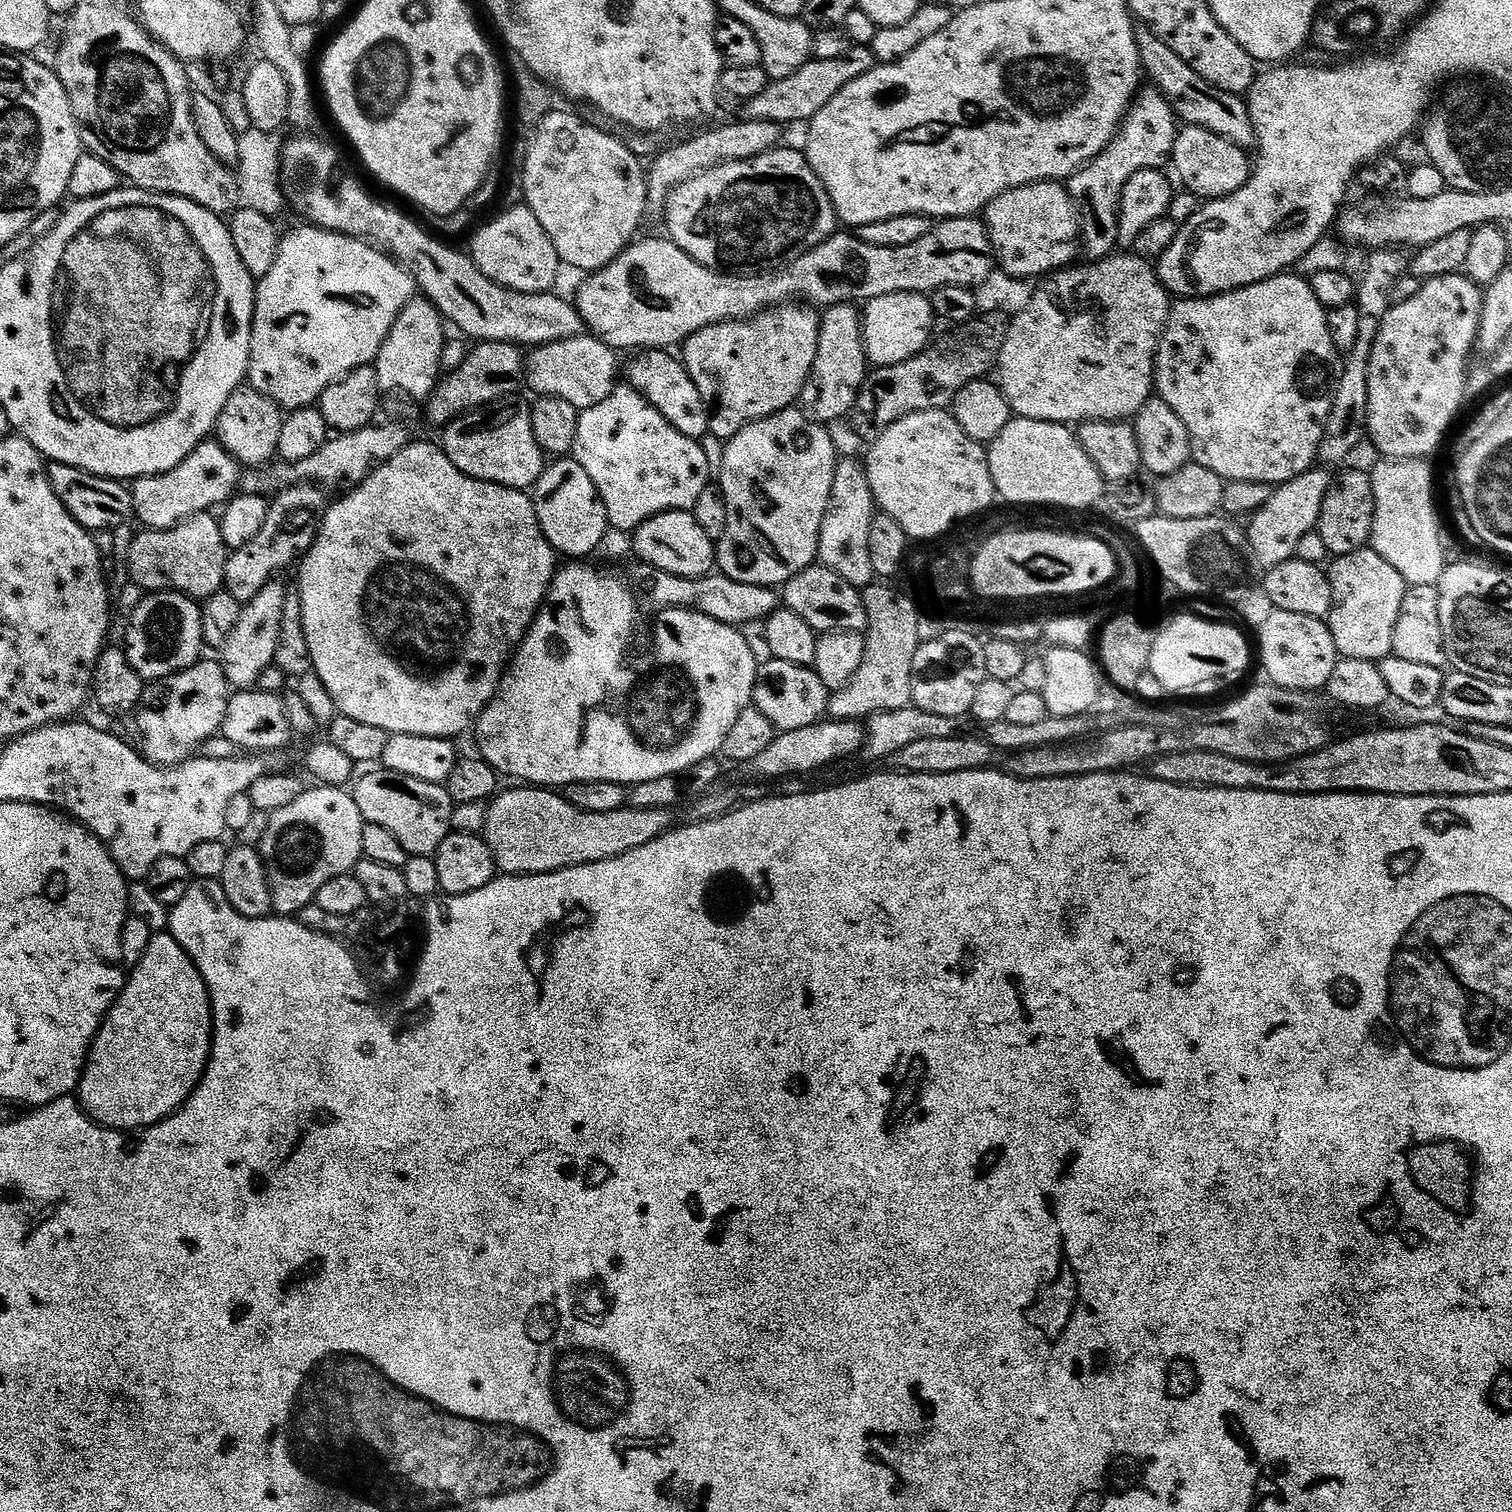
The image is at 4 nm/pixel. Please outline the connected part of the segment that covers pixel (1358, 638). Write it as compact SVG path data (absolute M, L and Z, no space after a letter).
M1374 550L1356 552L1353 556L1345 556L1335 561L1336 569L1330 572L1332 581L1332 615L1330 627L1332 637L1336 643L1336 651L1345 660L1371 660L1379 662L1388 659L1392 655L1394 646L1395 627L1398 626L1398 616L1402 614L1404 599L1410 594L1410 586Z

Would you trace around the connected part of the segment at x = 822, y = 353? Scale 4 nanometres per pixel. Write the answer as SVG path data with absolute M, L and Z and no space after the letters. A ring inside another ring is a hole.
M832 318L825 323L828 325L824 329L819 329L816 355L812 357L812 365L798 401L799 415L809 425L824 430L835 424L843 425L864 389L866 361L862 337L859 327L855 323L852 325L852 322L848 318Z

